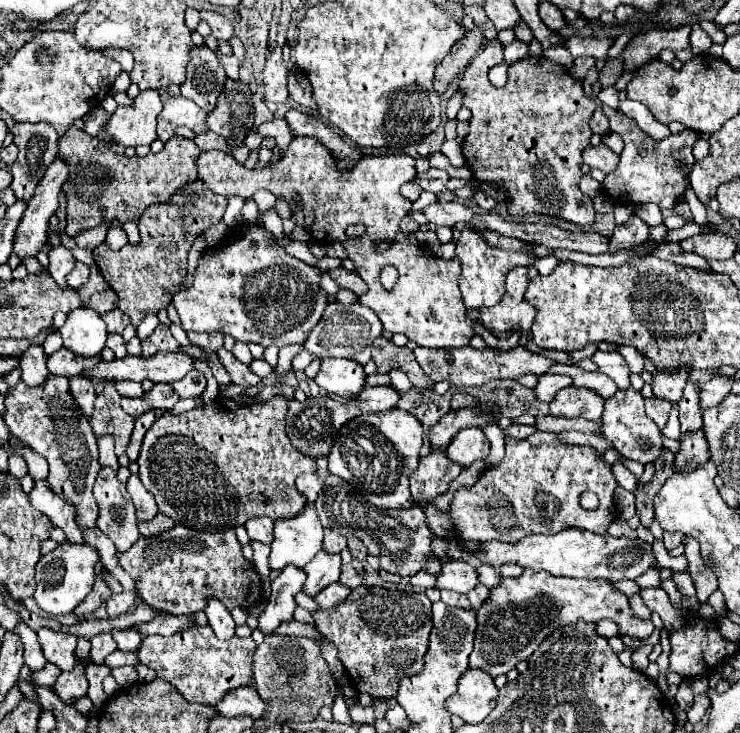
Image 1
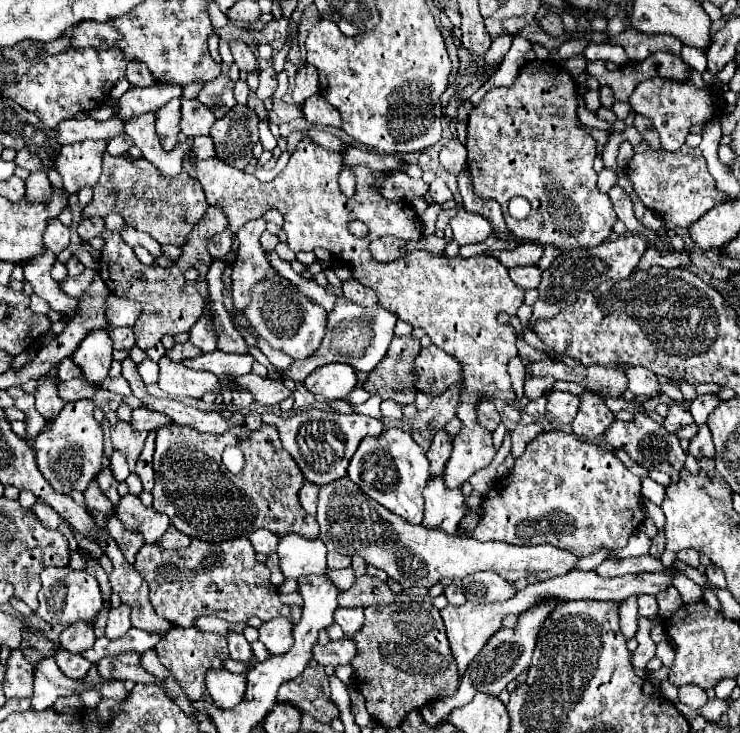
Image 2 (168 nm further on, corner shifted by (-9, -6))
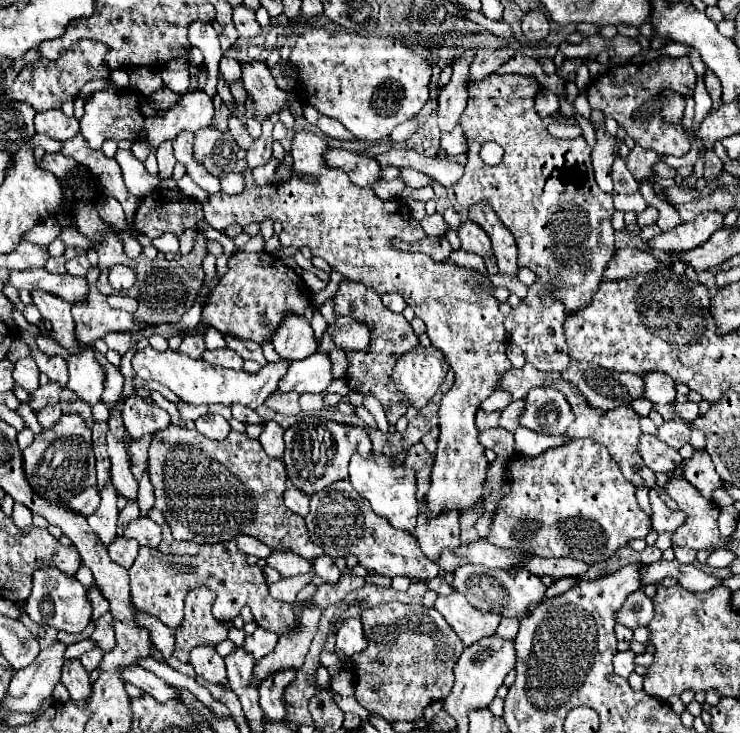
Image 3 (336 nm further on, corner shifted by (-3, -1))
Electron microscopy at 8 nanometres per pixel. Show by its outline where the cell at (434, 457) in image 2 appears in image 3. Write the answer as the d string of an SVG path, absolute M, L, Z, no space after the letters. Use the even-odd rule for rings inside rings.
M416 443L406 453L406 465L416 471L416 479L418 479L416 497L418 497L418 501L422 501L422 497L430 489L430 469L434 465L434 455L428 453L422 443Z

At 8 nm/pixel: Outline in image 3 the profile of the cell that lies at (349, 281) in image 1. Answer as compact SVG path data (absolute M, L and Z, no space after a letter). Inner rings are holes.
M342 281L334 303L336 303L334 309L338 315L352 315L356 319L362 319L372 329L372 345L366 351L346 351L346 357L348 357L346 383L352 391L358 391L362 395L374 395L382 403L388 423L394 425L402 415L406 415L410 401L404 393L400 393L396 389L394 381L392 381L392 369L402 353L406 353L418 345L418 337L412 331L410 323L404 319L404 315L384 309L380 295L362 283Z

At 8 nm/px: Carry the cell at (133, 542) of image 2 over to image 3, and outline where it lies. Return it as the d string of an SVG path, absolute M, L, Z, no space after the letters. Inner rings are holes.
M114 537L114 541L108 545L108 555L112 557L112 561L116 561L118 565L130 569L134 559L138 553L138 545L132 539L124 539L124 537Z

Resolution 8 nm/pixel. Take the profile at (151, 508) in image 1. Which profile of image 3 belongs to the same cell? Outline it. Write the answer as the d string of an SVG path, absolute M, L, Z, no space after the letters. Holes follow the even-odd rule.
M140 517L140 519L136 519L136 521L126 523L126 527L124 527L124 537L136 539L140 545L146 545L146 547L156 549L156 547L160 545L160 539L162 539L162 529L160 529L160 525L154 523L152 519Z

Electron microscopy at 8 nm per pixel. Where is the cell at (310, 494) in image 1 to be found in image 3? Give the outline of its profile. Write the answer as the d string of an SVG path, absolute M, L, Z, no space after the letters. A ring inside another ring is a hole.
M290 481L286 485L286 491L284 491L284 503L290 511L298 513L300 517L306 517L308 515L308 503L310 503L310 497L306 493L300 493L300 489L296 489Z

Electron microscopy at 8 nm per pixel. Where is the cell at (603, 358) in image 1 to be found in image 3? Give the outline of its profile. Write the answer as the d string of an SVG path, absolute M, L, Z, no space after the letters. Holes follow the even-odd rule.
M644 373L644 397L654 405L672 403L676 397L672 377L664 373Z

